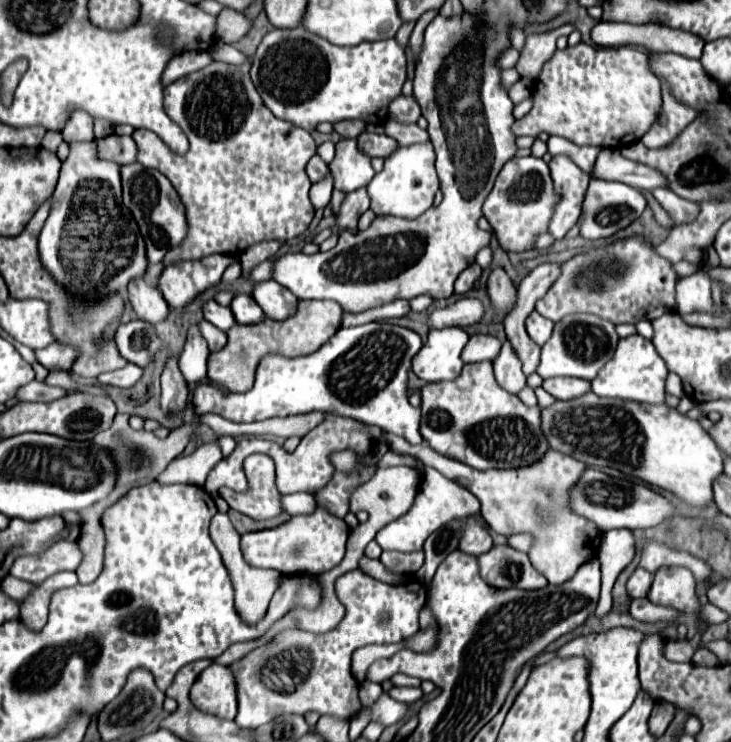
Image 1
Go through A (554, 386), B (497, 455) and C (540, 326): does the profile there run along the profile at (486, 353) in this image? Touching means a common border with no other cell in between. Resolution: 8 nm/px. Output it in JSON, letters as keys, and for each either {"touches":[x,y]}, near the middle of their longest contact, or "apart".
{"A":"apart","B":{"touches":[478,362]},"C":"apart"}

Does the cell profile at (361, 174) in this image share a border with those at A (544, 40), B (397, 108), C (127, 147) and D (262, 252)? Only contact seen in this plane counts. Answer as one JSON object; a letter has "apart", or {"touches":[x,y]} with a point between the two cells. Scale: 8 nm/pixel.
{"A":"apart","B":"apart","C":"apart","D":"apart"}

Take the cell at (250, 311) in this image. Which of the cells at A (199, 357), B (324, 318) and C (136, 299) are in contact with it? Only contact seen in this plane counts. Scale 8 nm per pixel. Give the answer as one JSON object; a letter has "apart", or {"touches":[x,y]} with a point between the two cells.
{"A":"apart","B":{"touches":[251,324]},"C":"apart"}

